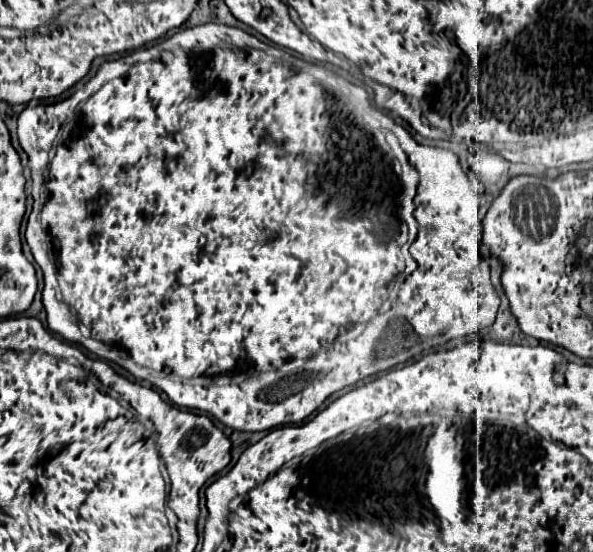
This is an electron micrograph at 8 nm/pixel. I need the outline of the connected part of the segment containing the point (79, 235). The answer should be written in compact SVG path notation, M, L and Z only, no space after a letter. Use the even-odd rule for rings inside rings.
M209 22L209 23L206 23L206 24L204 24L204 25L201 25L201 26L197 26L197 28L187 28L187 30L181 30L181 32L177 32L177 34L173 34L173 36L171 36L171 38L167 38L167 40L163 40L163 42L157 42L157 44L153 44L153 46L149 46L149 48L139 48L139 50L135 50L135 52L131 52L131 54L127 54L127 56L123 56L123 60L107 60L107 61L105 61L105 62L103 62L103 64L102 64L102 65L101 65L101 67L100 67L100 69L99 69L99 70L98 70L98 72L97 72L97 74L96 74L96 75L95 75L95 76L94 76L94 77L92 77L92 78L91 78L91 80L89 80L89 81L88 81L88 82L87 82L87 83L86 83L86 84L85 84L85 85L84 85L84 86L83 86L83 88L81 88L81 89L79 89L79 90L77 90L77 91L76 91L76 92L75 92L75 93L74 93L74 94L73 94L73 95L72 95L72 96L70 96L70 97L69 97L69 98L67 98L67 99L65 99L65 100L63 100L63 101L61 101L61 102L55 102L55 104L31 104L31 106L27 106L27 108L25 108L25 110L23 110L23 112L21 112L21 114L19 114L19 116L18 116L18 118L17 118L17 134L18 134L18 139L19 139L19 142L20 142L20 145L21 145L21 146L23 146L23 150L25 150L25 152L27 152L27 156L28 156L28 164L32 164L32 165L33 165L33 166L32 166L32 167L31 167L31 175L32 175L32 178L33 178L33 179L36 179L36 178L35 178L35 175L43 175L43 176L41 176L41 177L44 177L44 175L46 175L46 173L47 173L47 169L48 169L48 164L49 164L49 176L47 176L47 180L45 180L45 188L47 188L47 192L49 192L49 194L47 194L47 202L45 202L45 206L43 206L43 208L39 208L39 228L43 228L43 236L31 236L31 224L27 224L27 232L25 232L25 238L27 238L27 244L29 244L29 248L31 248L31 254L33 254L33 258L35 258L35 262L37 262L37 264L39 264L39 266L41 266L41 270L43 270L43 278L45 278L45 288L43 288L43 306L45 306L45 310L47 310L47 324L49 324L49 328L51 328L51 330L53 330L53 332L57 332L57 334L61 334L61 336L63 336L63 338L65 338L65 340L67 340L67 342L75 342L75 344L81 344L81 346L83 346L83 348L87 348L87 350L89 350L89 352L93 352L93 354L95 354L95 356L97 356L97 358L101 358L101 360L107 360L107 362L113 362L113 364L117 364L117 366L121 366L121 368L125 368L125 370L127 370L127 372L129 372L129 374L133 374L133 376L135 376L135 378L137 378L137 380L145 380L145 382L149 382L149 384L151 384L151 386L155 386L155 388L159 388L159 390L163 390L163 392L165 392L165 394L167 394L167 396L169 396L169 400L171 400L171 402L173 402L173 404L177 404L177 406L187 406L187 408L197 408L197 410L201 410L201 412L207 412L207 414L209 414L209 415L210 415L210 416L213 416L213 418L215 418L215 420L219 420L219 422L221 422L221 424L225 424L225 426L229 426L229 428L233 428L233 430L247 430L247 432L261 432L261 430L273 430L273 428L279 428L279 426L285 426L285 424L299 424L299 422L303 422L303 420L305 420L305 418L309 418L309 416L311 416L311 414L313 414L313 412L315 412L315 410L317 410L317 408L319 408L319 406L321 406L321 404L323 404L323 402L325 402L325 400L327 400L327 398L329 398L329 396L331 396L331 394L333 394L333 392L339 392L339 390L343 390L343 388L347 388L347 386L355 386L355 384L357 384L357 382L361 382L361 380L363 380L363 378L367 378L367 376L373 376L373 374L377 374L377 372L385 372L385 370L389 370L389 368L393 368L393 366L397 366L397 364L405 364L405 362L409 362L409 360L413 360L413 358L415 358L415 356L419 356L419 354L421 354L421 352L425 352L425 350L431 350L431 348L437 348L437 346L443 346L443 344L447 344L447 342L449 342L449 340L453 340L453 338L461 338L461 336L467 336L467 334L475 334L475 332L479 332L479 330L481 330L481 328L485 328L485 326L491 326L491 324L493 324L493 322L495 322L495 314L497 314L497 308L499 308L499 296L497 296L497 290L495 290L495 286L493 286L493 282L492 282L492 280L491 280L491 266L490 266L490 264L498 264L498 260L496 260L496 259L495 259L495 258L493 258L493 257L489 257L489 258L492 258L492 259L488 259L488 260L487 260L487 256L485 256L485 254L481 254L481 236L483 236L483 226L481 226L481 220L483 220L483 216L485 216L485 210L483 210L483 208L481 208L481 206L479 206L479 200L477 200L477 198L475 198L475 194L473 194L473 192L471 192L471 186L469 186L469 180L467 180L467 178L465 178L465 174L463 174L463 170L461 170L461 166L459 166L459 160L457 160L457 156L455 156L455 154L453 154L453 152L451 152L451 150L445 150L445 148L435 148L435 146L423 146L423 144L417 144L417 142L415 142L415 140L413 140L413 138L411 138L411 134L409 134L409 132L407 132L407 130L405 130L405 128L403 128L403 126L399 126L399 124L395 124L395 122L393 122L393 120L391 120L391 118L389 118L389 116L387 116L387 114L383 114L383 112L381 112L381 110L376 110L376 109L375 109L375 107L374 107L374 106L373 106L373 105L372 105L372 104L371 104L371 102L370 102L370 101L369 101L369 99L368 99L368 94L367 94L367 92L366 92L366 90L365 90L365 88L364 88L364 87L362 87L362 86L359 86L359 85L355 85L355 84L353 84L353 83L351 83L351 82L350 82L350 81L348 81L348 80L347 80L347 79L345 79L345 78L343 78L343 77L341 77L341 76L339 76L339 75L337 75L337 74L335 74L335 72L331 72L331 70L325 70L325 68L323 68L323 66L317 66L317 64L309 64L309 62L305 62L305 60L299 60L299 58L295 58L295 56L291 56L291 54L289 54L289 52L285 52L285 50L279 50L279 46L267 46L267 44L263 44L263 42L261 42L261 40L257 40L257 38L255 38L255 36L251 36L251 34L248 34L248 33L247 33L247 32L243 32L243 30L241 30L241 29L239 29L239 28L236 28L236 27L230 27L230 26L227 26L227 25L224 25L224 24L219 24L219 23L215 23L215 22ZM380 120L381 120L381 125L382 125L382 126L383 126L383 127L384 127L384 129L382 129L382 128L380 128L380 129L379 129L379 130L376 130L376 129L375 129L375 128L376 128L376 127L377 127L377 126L378 126L378 125L379 125L379 123L380 123ZM55 128L61 128L61 130L65 130L65 142L63 142L63 144L59 144L59 146L57 146L57 148L55 148L55 158L53 158L53 162L51 162L51 164L49 164L49 150L51 150L51 144L53 144L53 140L55 140Z

